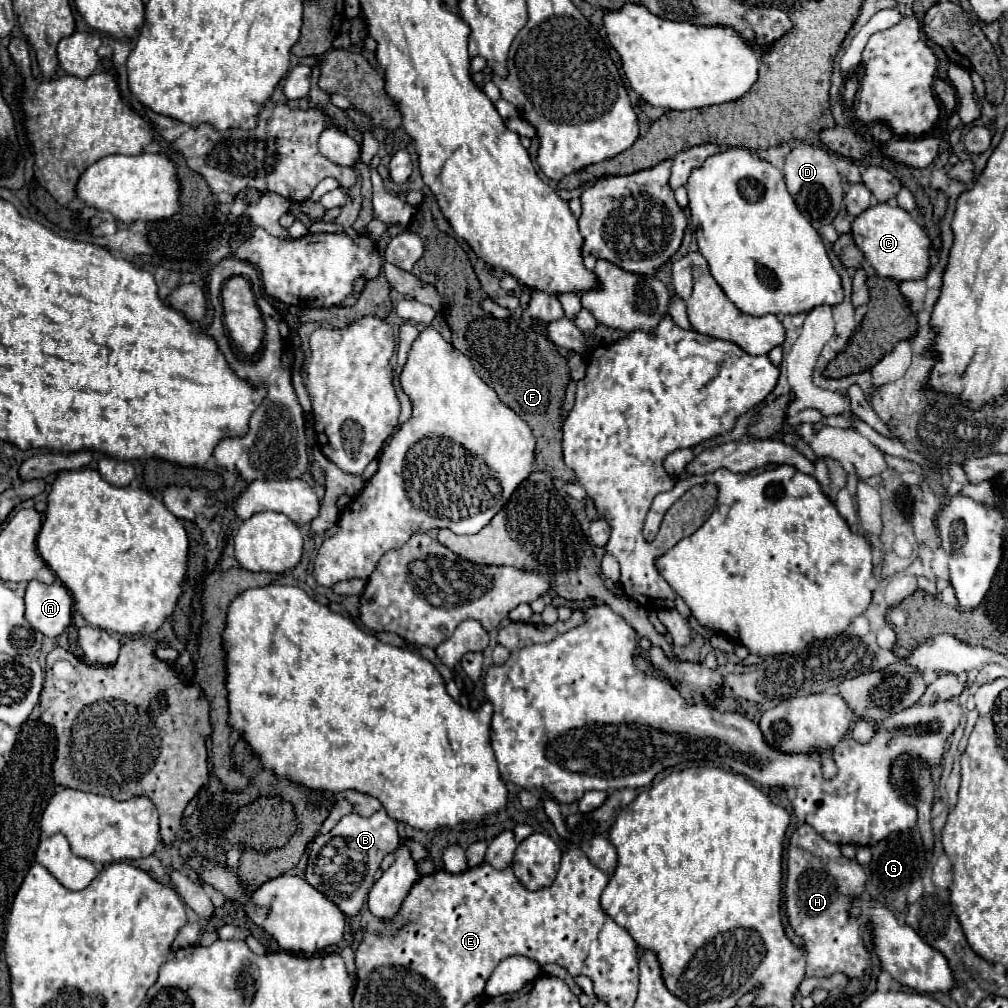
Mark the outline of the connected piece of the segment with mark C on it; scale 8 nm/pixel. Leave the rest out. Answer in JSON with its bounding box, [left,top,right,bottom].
[851,203,931,283]

